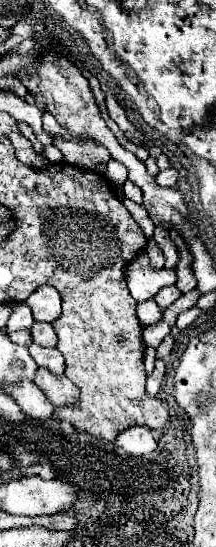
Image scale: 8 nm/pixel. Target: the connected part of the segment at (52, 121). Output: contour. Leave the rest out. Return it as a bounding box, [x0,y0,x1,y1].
[43,111,110,169]

